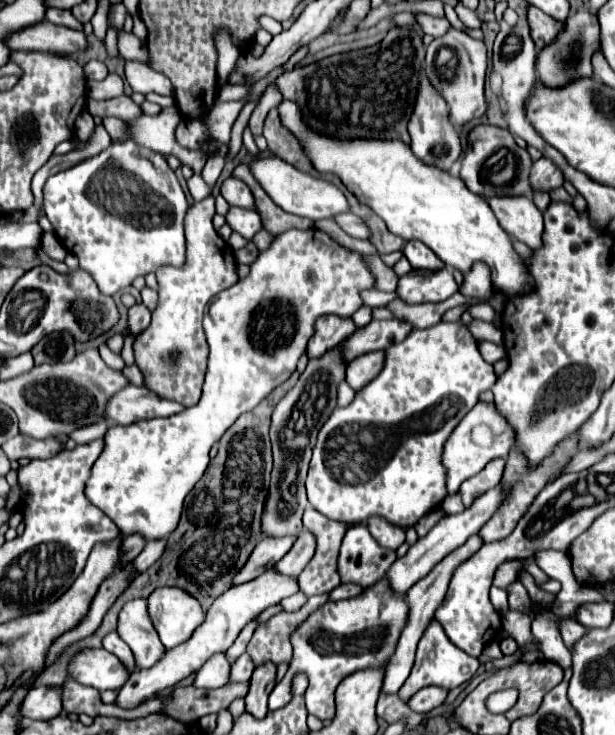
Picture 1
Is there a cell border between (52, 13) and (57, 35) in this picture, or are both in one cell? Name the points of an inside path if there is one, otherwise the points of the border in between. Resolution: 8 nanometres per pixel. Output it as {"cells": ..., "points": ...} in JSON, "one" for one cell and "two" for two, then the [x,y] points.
{"cells":"two","points":[[45,19],[49,20],[49,22],[58,25],[63,25],[78,31],[82,31]]}

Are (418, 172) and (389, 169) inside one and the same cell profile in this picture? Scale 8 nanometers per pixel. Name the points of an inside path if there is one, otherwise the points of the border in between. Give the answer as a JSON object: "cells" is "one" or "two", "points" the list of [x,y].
{"cells":"one","points":[[404,157]]}

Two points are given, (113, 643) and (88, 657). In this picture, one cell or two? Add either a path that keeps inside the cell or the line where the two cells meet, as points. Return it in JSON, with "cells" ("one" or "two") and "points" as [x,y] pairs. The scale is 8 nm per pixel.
{"cells":"two","points":[[102,647],[115,654],[121,661],[121,664],[125,666],[127,672],[130,673]]}

